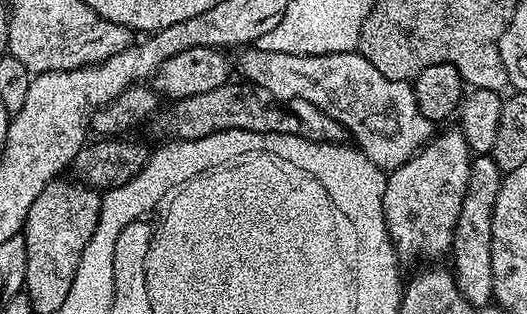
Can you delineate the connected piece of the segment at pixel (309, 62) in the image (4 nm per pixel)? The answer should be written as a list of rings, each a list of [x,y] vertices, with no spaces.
[[[245,49],[235,63],[241,66],[242,80],[248,81],[254,87],[266,87],[276,99],[302,99],[311,101],[323,113],[327,113],[339,125],[344,127],[348,138],[362,151],[369,160],[382,171],[388,173],[397,167],[402,167],[415,152],[421,150],[435,134],[435,125],[423,113],[419,113],[415,93],[406,81],[391,81],[367,61],[357,51],[343,53],[327,53],[326,55],[292,55],[291,53],[271,53],[256,49]]]

